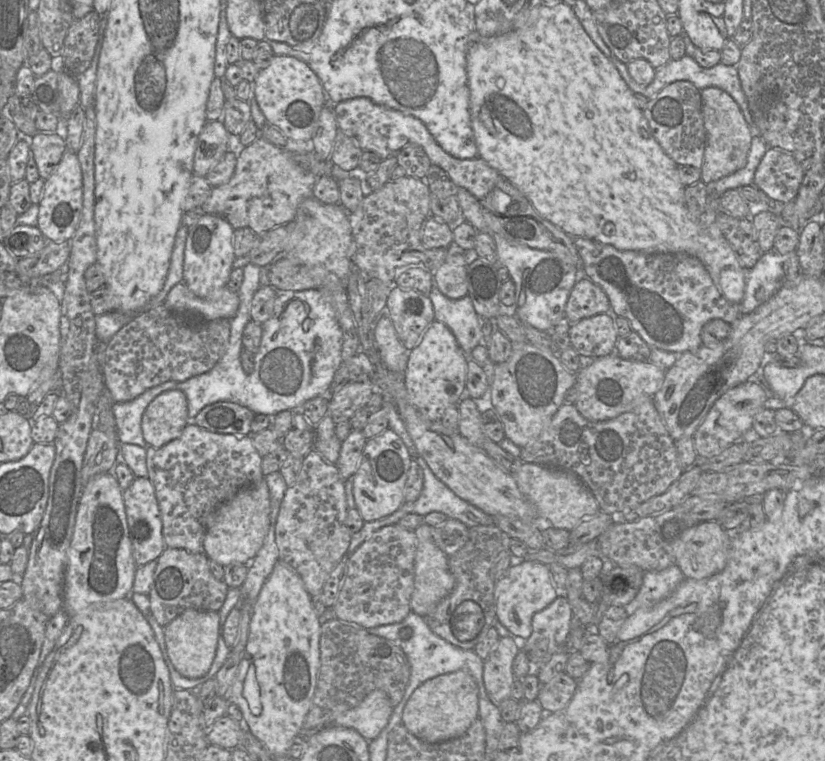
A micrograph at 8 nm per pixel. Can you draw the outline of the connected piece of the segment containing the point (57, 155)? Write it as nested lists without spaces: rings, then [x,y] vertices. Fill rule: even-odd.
[[[37,132],[29,139],[29,144],[39,176],[45,180],[61,161],[67,149],[66,142],[55,132]]]

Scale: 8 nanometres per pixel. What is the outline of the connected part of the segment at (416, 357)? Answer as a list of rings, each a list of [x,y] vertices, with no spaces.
[[[434,320],[424,331],[417,346],[408,354],[403,381],[409,403],[431,421],[440,421],[446,409],[457,406],[466,395],[467,357],[451,330],[442,322]]]

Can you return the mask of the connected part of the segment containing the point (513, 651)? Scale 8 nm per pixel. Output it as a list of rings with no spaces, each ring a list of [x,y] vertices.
[[[500,637],[497,645],[484,661],[483,679],[489,699],[497,707],[511,697],[515,680],[513,662],[520,649],[512,637]]]

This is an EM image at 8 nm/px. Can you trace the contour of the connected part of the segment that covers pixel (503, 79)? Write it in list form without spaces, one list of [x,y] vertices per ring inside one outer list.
[[[560,2],[555,6],[547,6],[541,4],[531,10],[526,23],[511,32],[494,37],[476,37],[471,41],[467,51],[467,76],[468,85],[470,90],[470,112],[471,112],[471,124],[475,136],[475,141],[478,149],[478,157],[486,161],[492,168],[498,171],[504,178],[506,178],[516,189],[532,204],[535,211],[544,219],[551,222],[553,225],[561,229],[567,235],[571,237],[583,237],[597,241],[602,244],[612,245],[618,250],[633,250],[643,251],[648,253],[685,253],[699,259],[705,266],[706,270],[710,274],[714,284],[717,286],[722,295],[732,304],[738,305],[744,296],[746,286],[746,273],[747,270],[742,268],[737,260],[736,254],[722,236],[717,226],[713,223],[708,228],[701,227],[697,222],[691,220],[688,216],[687,209],[684,202],[684,189],[685,186],[681,183],[678,174],[678,165],[663,151],[658,142],[653,137],[648,121],[644,116],[643,110],[637,105],[634,97],[634,93],[628,87],[626,82],[621,77],[617,68],[613,63],[601,52],[597,45],[592,41],[589,35],[584,30],[580,21],[576,17],[574,10],[571,6],[564,2]]]

